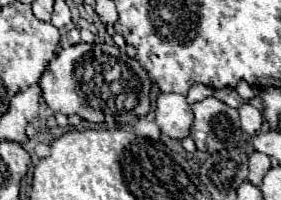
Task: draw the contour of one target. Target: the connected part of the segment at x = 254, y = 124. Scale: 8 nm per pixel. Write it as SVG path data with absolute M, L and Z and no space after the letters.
M242 104L238 108L238 114L240 114L240 122L242 122L244 132L254 134L254 132L260 130L260 124L262 124L262 112L260 110L256 110L250 104Z

